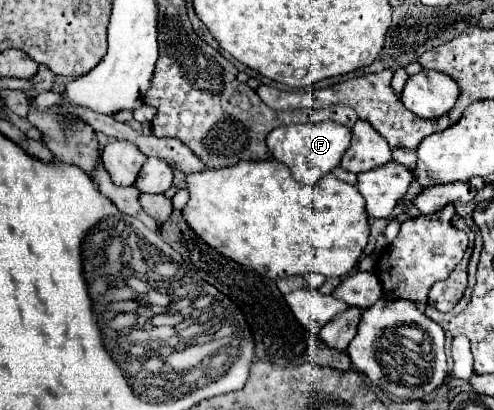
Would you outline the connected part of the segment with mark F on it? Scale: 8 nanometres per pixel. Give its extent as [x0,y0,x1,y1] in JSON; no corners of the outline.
[266,122,350,184]

